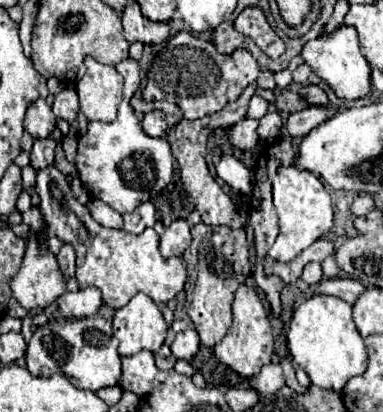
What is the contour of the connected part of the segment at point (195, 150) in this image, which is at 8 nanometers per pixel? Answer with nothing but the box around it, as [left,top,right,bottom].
[167,84,257,228]

